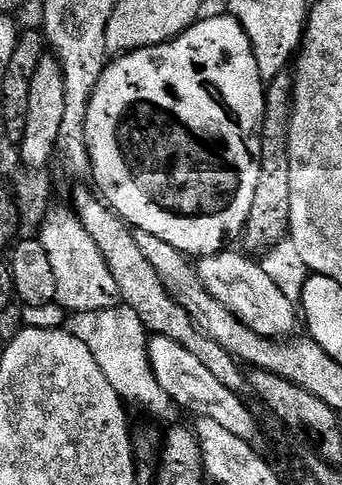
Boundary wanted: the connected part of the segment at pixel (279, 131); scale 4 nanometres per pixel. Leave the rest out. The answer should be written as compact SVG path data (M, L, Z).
M290 71L273 78L266 85L265 118L263 119L263 145L261 146L261 174L257 178L257 191L253 193L253 206L249 209L247 227L242 233L242 247L248 253L266 254L288 235L289 218L289 126L291 107L295 101L295 82Z

